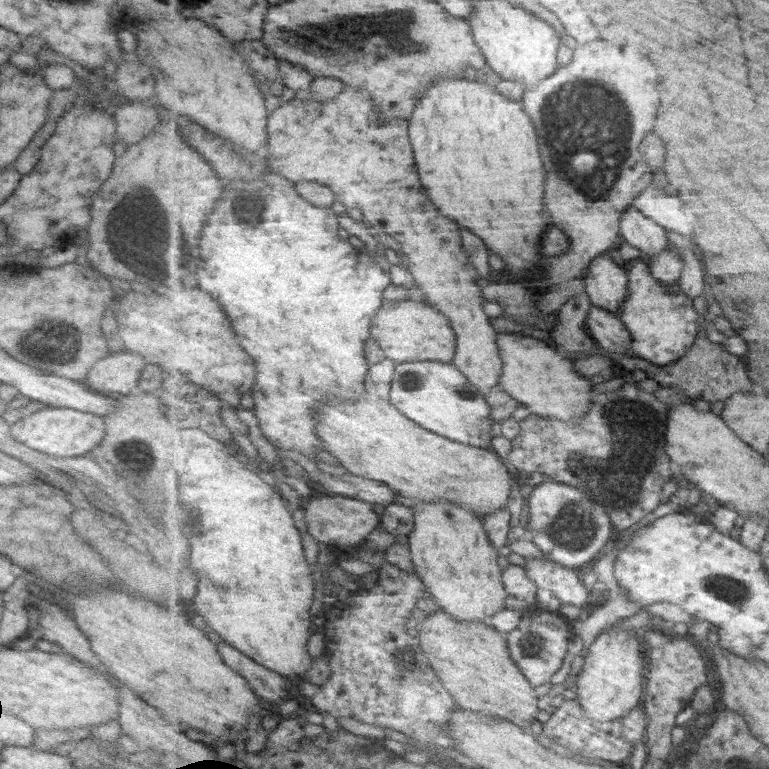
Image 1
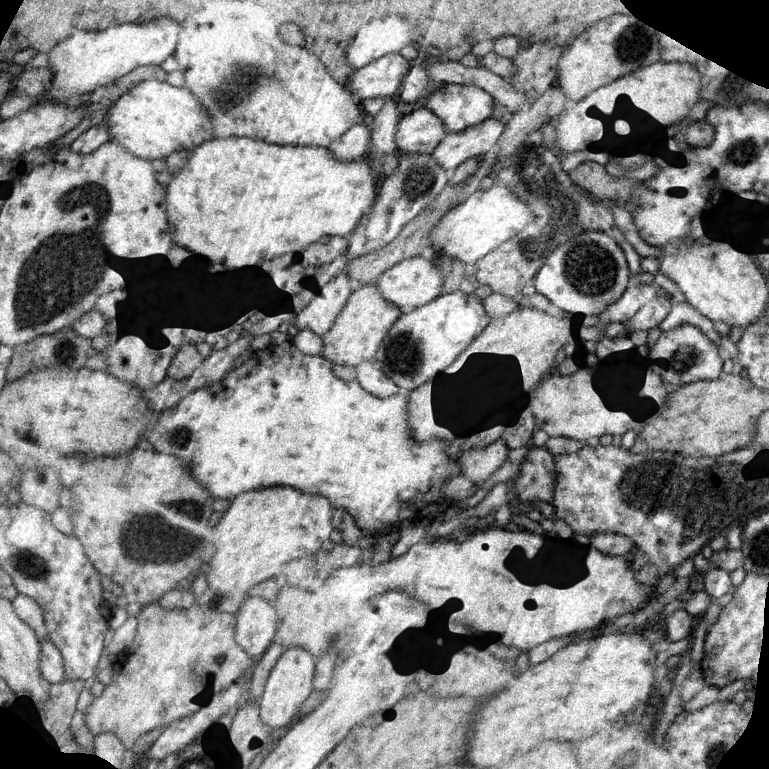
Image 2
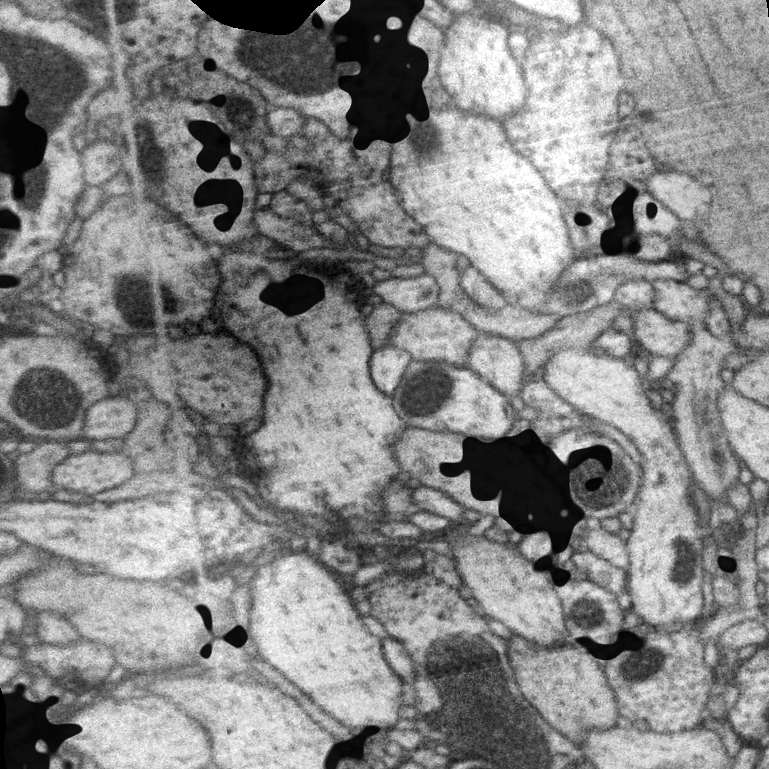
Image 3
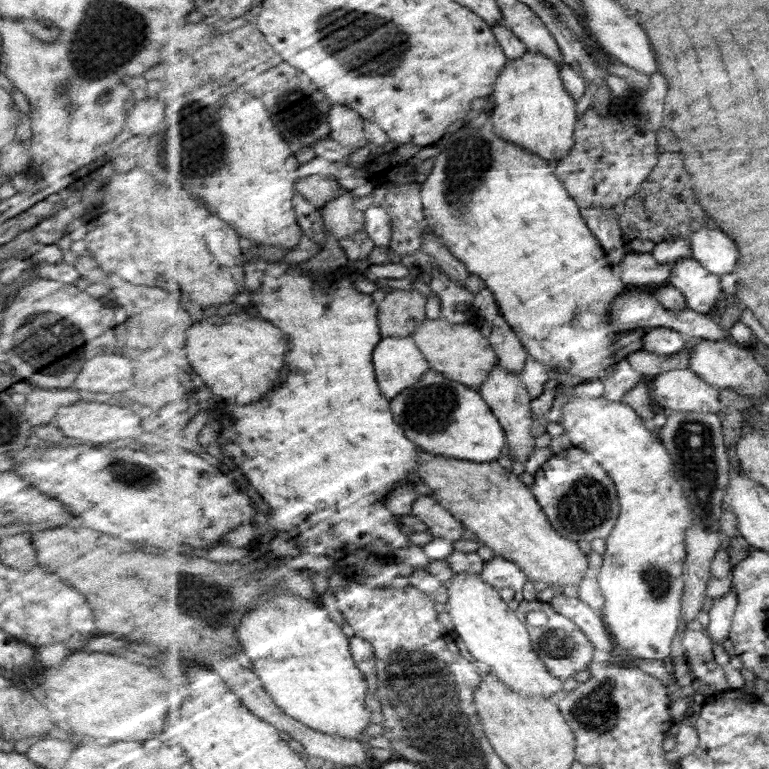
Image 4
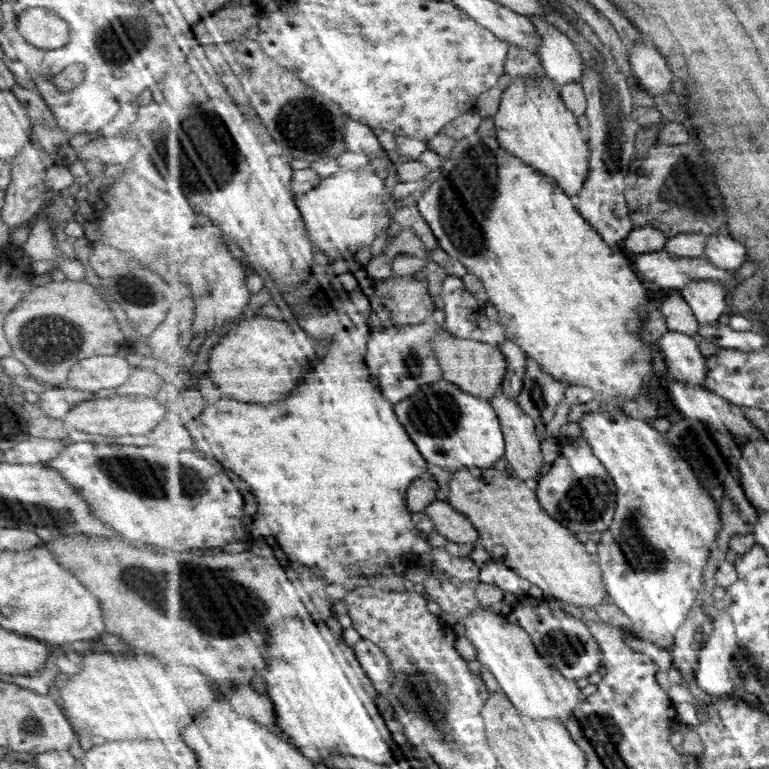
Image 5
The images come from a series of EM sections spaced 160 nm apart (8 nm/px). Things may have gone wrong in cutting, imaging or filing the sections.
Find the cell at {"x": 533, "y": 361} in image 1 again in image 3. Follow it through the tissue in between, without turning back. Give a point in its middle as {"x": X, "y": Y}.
{"x": 666, "y": 583}

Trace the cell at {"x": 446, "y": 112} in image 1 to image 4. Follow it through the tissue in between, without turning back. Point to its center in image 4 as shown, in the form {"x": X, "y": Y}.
{"x": 503, "y": 212}

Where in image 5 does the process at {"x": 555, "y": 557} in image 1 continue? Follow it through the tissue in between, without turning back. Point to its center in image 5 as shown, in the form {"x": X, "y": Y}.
{"x": 578, "y": 490}

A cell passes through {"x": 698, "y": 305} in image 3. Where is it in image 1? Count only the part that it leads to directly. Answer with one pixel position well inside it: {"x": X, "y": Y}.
{"x": 665, "y": 327}

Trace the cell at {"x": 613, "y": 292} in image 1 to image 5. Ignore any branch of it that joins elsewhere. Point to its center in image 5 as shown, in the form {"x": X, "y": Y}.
{"x": 685, "y": 363}

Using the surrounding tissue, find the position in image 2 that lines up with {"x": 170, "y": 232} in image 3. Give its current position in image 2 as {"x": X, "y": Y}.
{"x": 137, "y": 472}

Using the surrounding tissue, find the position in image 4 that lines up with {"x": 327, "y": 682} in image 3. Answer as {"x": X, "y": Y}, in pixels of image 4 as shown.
{"x": 281, "y": 669}

